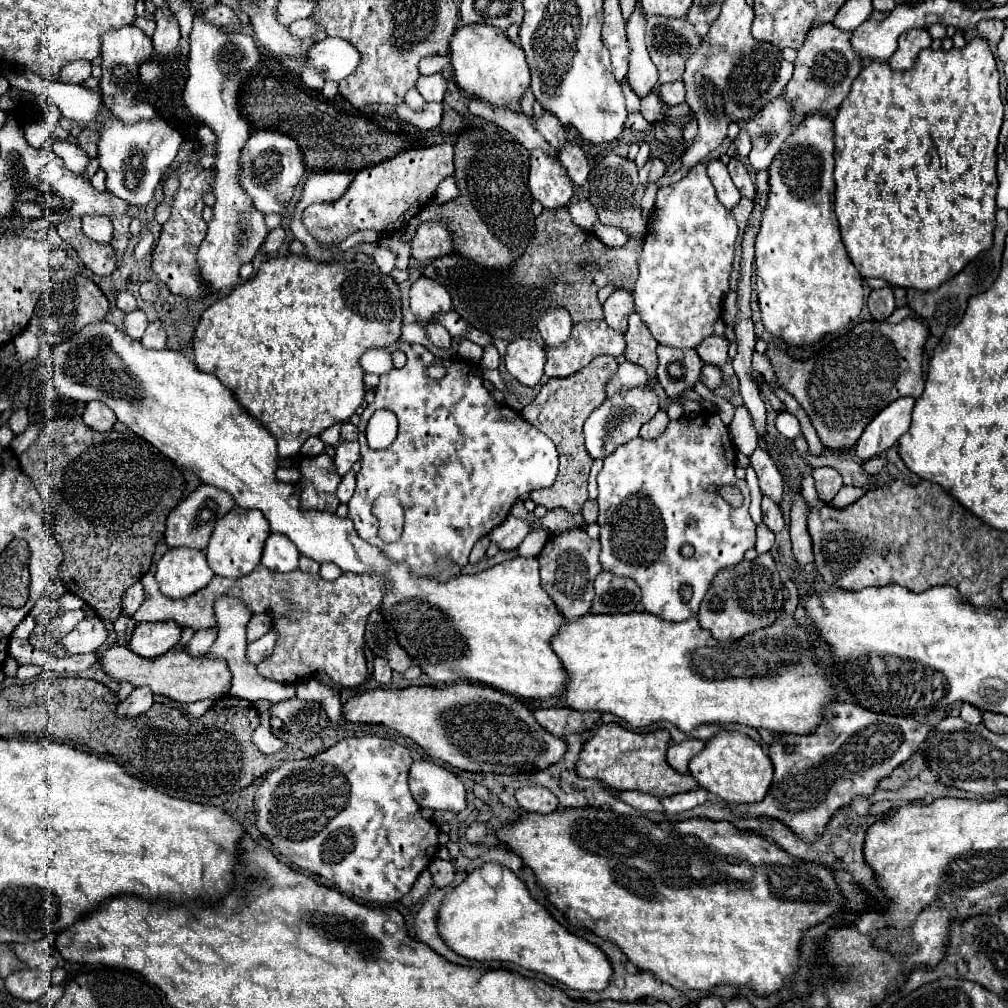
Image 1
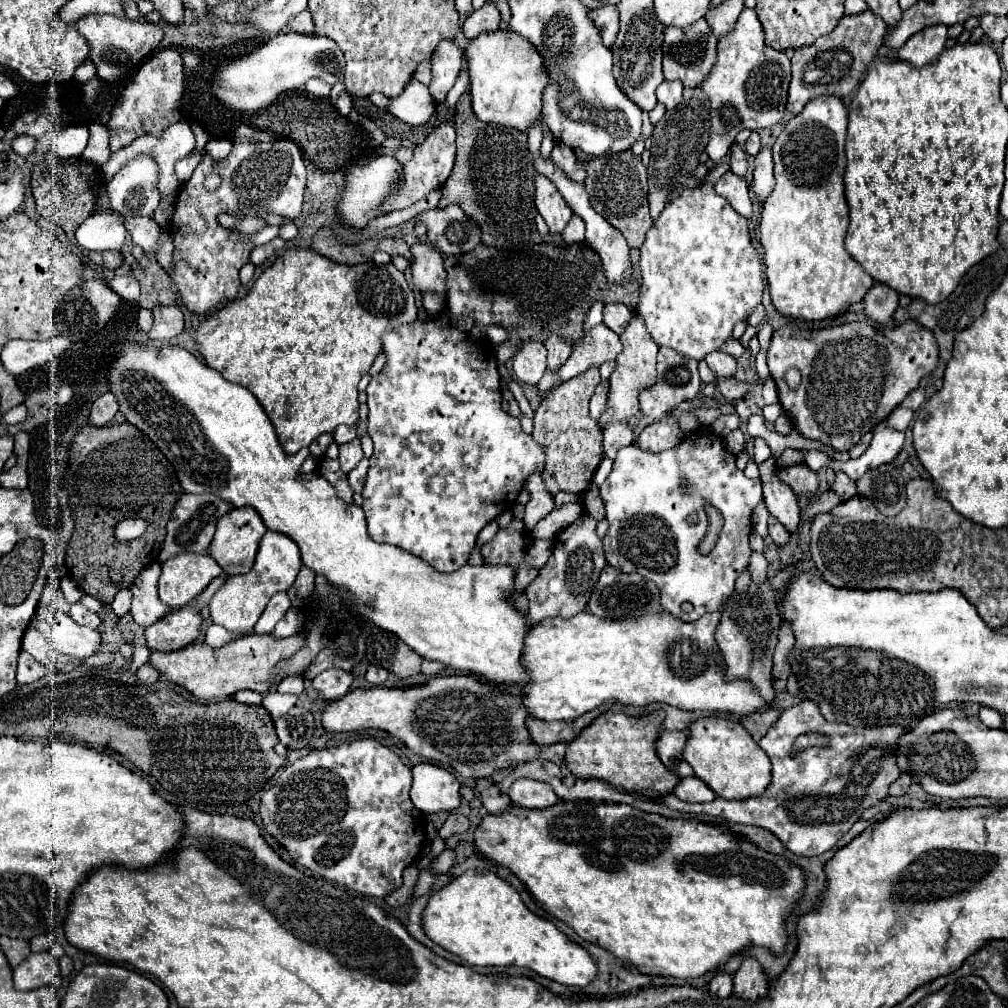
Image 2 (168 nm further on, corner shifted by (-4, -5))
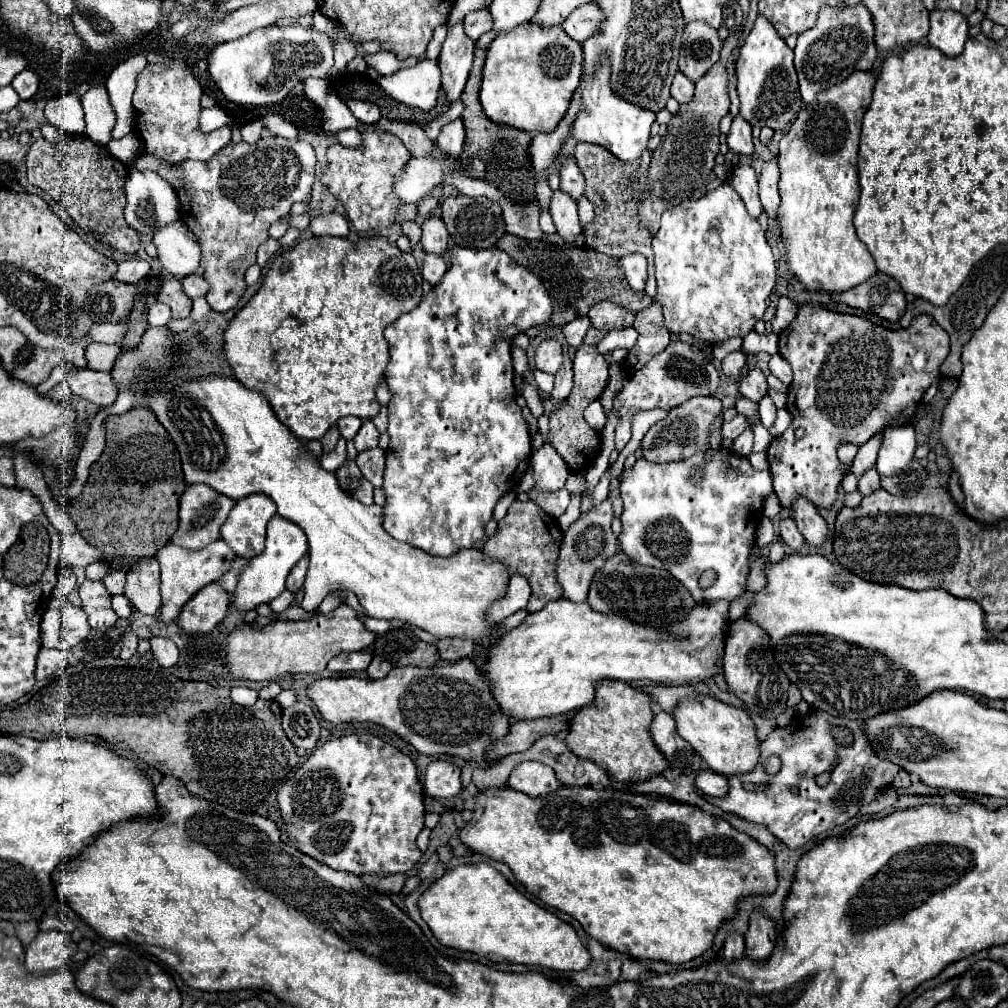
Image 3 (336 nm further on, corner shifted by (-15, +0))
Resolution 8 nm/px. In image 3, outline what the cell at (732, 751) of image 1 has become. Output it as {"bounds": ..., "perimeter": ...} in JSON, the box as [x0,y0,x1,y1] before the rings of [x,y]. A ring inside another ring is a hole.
{"bounds":[673,696,759,776],"perimeter":[[[711,696],[699,700],[683,700],[673,712],[677,732],[683,740],[687,740],[707,762],[707,766],[721,776],[739,776],[755,770],[759,764],[759,738],[757,728],[749,714],[741,708],[723,704]]]}

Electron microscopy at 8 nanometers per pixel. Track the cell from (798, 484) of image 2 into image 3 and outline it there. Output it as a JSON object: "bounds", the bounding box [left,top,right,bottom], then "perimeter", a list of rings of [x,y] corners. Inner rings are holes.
{"bounds":[767,306,949,508],"perimeter":[[[801,306],[795,320],[779,334],[779,354],[793,368],[787,410],[793,416],[793,428],[803,428],[805,434],[803,438],[791,440],[789,428],[785,434],[773,438],[767,448],[773,490],[785,508],[789,508],[795,496],[805,496],[815,506],[829,508],[837,498],[837,488],[845,474],[845,468],[837,460],[837,446],[843,442],[865,444],[881,428],[891,426],[891,422],[893,426],[905,426],[921,404],[925,390],[933,382],[939,382],[939,366],[949,354],[949,338],[927,314],[913,318],[907,330],[887,330],[863,316],[831,312],[823,306]]]}

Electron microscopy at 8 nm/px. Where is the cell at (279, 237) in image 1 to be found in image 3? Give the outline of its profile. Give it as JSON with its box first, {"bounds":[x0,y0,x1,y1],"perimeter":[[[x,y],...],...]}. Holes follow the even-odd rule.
{"bounds":[257,238,281,266],"perimeter":[[[269,238],[265,244],[259,246],[259,252],[257,252],[257,264],[259,266],[265,266],[267,260],[281,248],[281,242],[277,242],[275,238]]]}

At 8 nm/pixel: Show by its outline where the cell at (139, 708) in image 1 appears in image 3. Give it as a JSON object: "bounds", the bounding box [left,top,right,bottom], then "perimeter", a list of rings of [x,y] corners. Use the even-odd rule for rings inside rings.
{"bounds":[151,638,179,668],"perimeter":[[[151,638],[151,652],[155,656],[155,660],[159,662],[159,666],[163,668],[171,668],[177,664],[177,658],[179,658],[179,652],[177,652],[177,646],[167,640],[167,638]]]}

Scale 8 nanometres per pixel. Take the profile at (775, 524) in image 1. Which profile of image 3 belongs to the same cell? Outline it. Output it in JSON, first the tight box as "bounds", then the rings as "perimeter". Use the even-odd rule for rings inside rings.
{"bounds":[779,518,805,550],"perimeter":[[[783,518],[779,522],[779,536],[789,548],[799,550],[799,548],[805,546],[805,538],[801,536],[801,532],[797,530],[797,526],[795,526],[795,522],[791,518]]]}

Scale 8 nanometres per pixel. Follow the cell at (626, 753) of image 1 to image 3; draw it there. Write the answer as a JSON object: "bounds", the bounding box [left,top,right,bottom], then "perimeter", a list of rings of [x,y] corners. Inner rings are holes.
{"bounds":[567,680,669,782],"perimeter":[[[603,680],[597,686],[593,704],[581,708],[571,720],[567,746],[575,756],[603,766],[617,782],[643,782],[669,768],[667,758],[651,738],[651,722],[653,708],[649,694],[631,688],[627,682]]]}

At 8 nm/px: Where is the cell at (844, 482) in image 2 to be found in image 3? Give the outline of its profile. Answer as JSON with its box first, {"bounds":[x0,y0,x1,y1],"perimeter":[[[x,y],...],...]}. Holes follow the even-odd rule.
{"bounds":[857,468,879,496],"perimeter":[[[869,468],[867,472],[863,472],[863,476],[859,478],[859,484],[857,484],[857,490],[861,492],[861,496],[867,496],[871,492],[875,492],[879,488],[879,472],[875,468]]]}

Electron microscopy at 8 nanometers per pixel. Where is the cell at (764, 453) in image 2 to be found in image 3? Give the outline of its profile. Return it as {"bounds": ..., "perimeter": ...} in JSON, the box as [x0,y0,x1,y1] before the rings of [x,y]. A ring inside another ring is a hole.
{"bounds":[759,396,777,430],"perimeter":[[[763,396],[761,402],[759,402],[759,416],[761,416],[761,422],[763,426],[769,430],[777,418],[777,408],[773,404],[773,400],[769,396]]]}

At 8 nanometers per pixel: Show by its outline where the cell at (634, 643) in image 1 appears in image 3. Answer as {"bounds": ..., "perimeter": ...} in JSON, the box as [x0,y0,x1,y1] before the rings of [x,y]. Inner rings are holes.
{"bounds":[483,598,729,720],"perimeter":[[[565,598],[547,602],[539,612],[529,614],[517,628],[505,632],[501,642],[489,652],[483,674],[491,680],[491,690],[507,716],[517,720],[557,716],[589,706],[595,698],[595,684],[601,680],[651,680],[665,684],[705,684],[717,676],[723,664],[723,646],[727,630],[729,602],[711,602],[695,606],[687,618],[663,628],[643,626],[623,616],[601,614],[591,610],[589,602],[569,602]]]}

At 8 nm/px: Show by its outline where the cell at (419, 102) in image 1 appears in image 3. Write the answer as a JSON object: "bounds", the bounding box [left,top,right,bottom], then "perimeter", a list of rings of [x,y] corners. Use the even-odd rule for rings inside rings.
{"bounds":[379,60,441,112],"perimeter":[[[419,60],[419,64],[411,68],[401,68],[391,76],[381,76],[379,86],[393,100],[429,112],[437,104],[441,72],[435,62]]]}

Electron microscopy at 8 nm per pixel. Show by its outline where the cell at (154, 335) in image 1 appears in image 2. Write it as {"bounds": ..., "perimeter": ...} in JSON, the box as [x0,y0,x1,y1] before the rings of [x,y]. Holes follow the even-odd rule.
{"bounds":[148,305,184,341],"perimeter":[[[156,305],[152,313],[154,313],[154,327],[148,331],[150,339],[158,339],[158,341],[174,339],[184,329],[184,317],[178,305],[170,305],[170,307]]]}

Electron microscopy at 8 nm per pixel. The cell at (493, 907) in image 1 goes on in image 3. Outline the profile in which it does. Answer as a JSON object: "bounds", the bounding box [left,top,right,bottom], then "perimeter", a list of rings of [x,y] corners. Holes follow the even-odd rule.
{"bounds":[419,864,589,972],"perimeter":[[[471,864],[471,866],[457,866],[453,870],[447,870],[445,876],[435,880],[433,886],[429,886],[423,892],[423,896],[419,898],[419,908],[423,920],[427,922],[427,926],[443,946],[475,952],[493,962],[545,966],[563,972],[579,972],[589,966],[587,948],[581,944],[575,928],[563,922],[561,918],[557,918],[553,912],[525,898],[501,872],[497,872],[489,864]]]}

